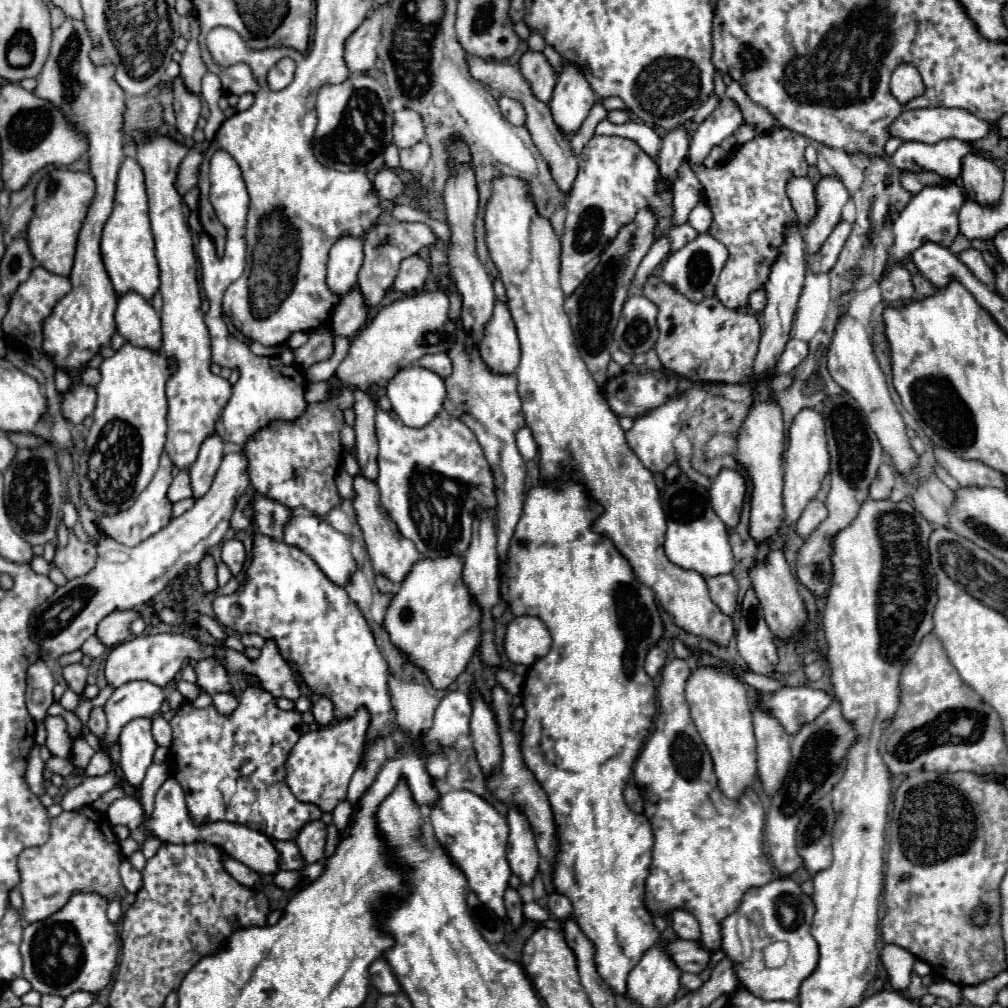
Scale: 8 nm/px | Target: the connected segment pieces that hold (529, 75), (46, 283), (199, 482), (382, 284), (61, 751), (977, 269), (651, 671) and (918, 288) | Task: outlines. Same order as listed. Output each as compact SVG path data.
M526 51L520 59L520 73L528 81L532 93L542 103L548 103L556 85L556 73L542 53Z
M36 267L30 275L32 277L26 283L22 283L18 287L18 291L14 293L14 297L10 301L10 307L8 307L8 313L2 321L6 341L10 345L20 345L22 343L22 345L28 347L28 349L18 349L22 353L26 353L30 349L42 351L42 321L52 313L52 307L70 291L70 279L68 277L54 275L54 273L46 271L44 267Z
M216 433L202 443L198 459L190 467L190 485L192 485L192 497L194 499L200 499L206 495L206 491L210 489L210 485L216 477L216 471L222 463L222 457L224 457L222 439Z
M380 223L380 225L374 225L364 235L364 261L358 271L358 287L364 295L364 303L368 303L370 311L386 295L388 287L392 285L392 281L398 273L400 261L410 255L416 255L422 247L426 247L434 241L436 241L434 231L424 223Z
M46 717L44 719L46 727L46 747L54 757L68 759L72 751L72 737L66 731L66 721L64 717Z
M966 249L966 251L962 251L958 257L960 257L960 261L962 261L964 265L968 265L968 269L970 269L982 283L986 283L988 287L994 287L994 273L992 273L990 267L984 263L984 257L982 257L982 253L980 253L978 249Z
M658 645L652 647L650 653L648 653L648 657L646 657L646 673L650 677L656 677L660 673L660 669L664 667L664 663L666 663L666 651L660 649Z
M920 273L912 275L912 285L914 285L914 297L926 297L934 293L934 285L928 283L928 279L924 279Z

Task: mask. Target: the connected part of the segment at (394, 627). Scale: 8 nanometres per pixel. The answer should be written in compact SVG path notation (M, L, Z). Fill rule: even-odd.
M460 557L420 559L392 597L386 617L390 641L428 675L434 689L446 689L466 669L480 643L482 613L462 581Z

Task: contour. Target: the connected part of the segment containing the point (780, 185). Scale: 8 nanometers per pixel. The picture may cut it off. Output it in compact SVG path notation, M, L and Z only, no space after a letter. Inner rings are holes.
M782 127L742 143L714 169L690 163L694 175L704 187L708 207L714 213L708 233L724 243L730 253L716 285L716 297L730 309L746 305L748 295L764 287L770 267L776 261L778 247L784 241L784 229L786 225L796 223L796 213L786 195L786 181L808 173L804 161L806 145L806 137Z

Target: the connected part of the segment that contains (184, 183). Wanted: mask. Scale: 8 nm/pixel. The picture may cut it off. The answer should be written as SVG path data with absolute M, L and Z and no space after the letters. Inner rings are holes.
M190 149L181 162L178 170L178 179L176 179L176 189L178 189L180 195L186 195L192 187L196 187L198 183L198 171L200 171L203 158L203 152Z

